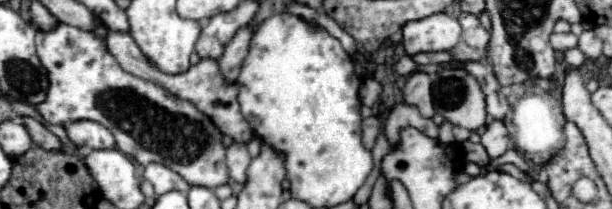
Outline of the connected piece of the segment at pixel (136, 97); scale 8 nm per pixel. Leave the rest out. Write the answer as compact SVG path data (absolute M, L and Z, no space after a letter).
M94 17L94 29L90 31L72 27L62 21L58 21L50 31L36 29L36 53L42 65L46 67L50 79L50 91L46 95L46 103L36 107L42 113L44 121L48 123L66 123L80 119L96 121L112 131L116 147L120 151L126 151L126 155L134 157L142 165L162 163L172 171L176 171L178 175L182 175L190 185L202 185L214 189L222 183L228 183L228 171L224 163L226 149L222 145L222 133L212 125L212 121L206 115L202 115L190 101L180 101L160 85L126 73L108 51L106 37L108 37L108 27L100 21L100 17Z

